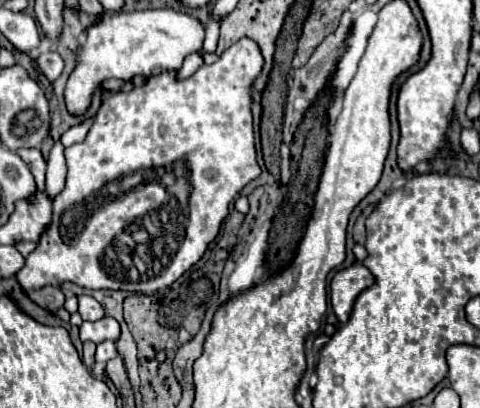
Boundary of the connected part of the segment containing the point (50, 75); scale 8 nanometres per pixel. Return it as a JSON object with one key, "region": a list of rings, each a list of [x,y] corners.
{"region":[[[48,50],[48,52],[42,52],[42,54],[38,56],[38,66],[40,66],[40,70],[46,74],[46,78],[48,78],[50,82],[54,82],[54,80],[60,76],[60,72],[62,72],[64,62],[62,62],[62,58],[60,58],[58,52]]]}

